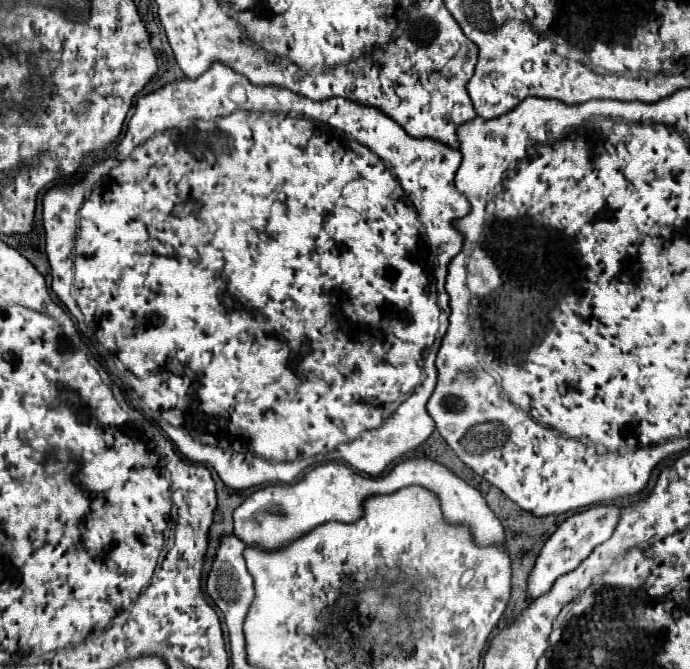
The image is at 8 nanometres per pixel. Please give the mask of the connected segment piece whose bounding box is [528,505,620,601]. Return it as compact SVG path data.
M598 505L594 509L584 509L584 511L578 511L578 513L570 515L554 531L554 535L546 541L546 545L542 547L542 551L536 559L534 569L530 571L530 577L528 577L528 595L530 595L530 599L534 601L540 595L544 595L548 589L552 589L552 585L558 577L576 569L600 543L610 539L618 521L620 521L620 509L614 507L614 505Z

